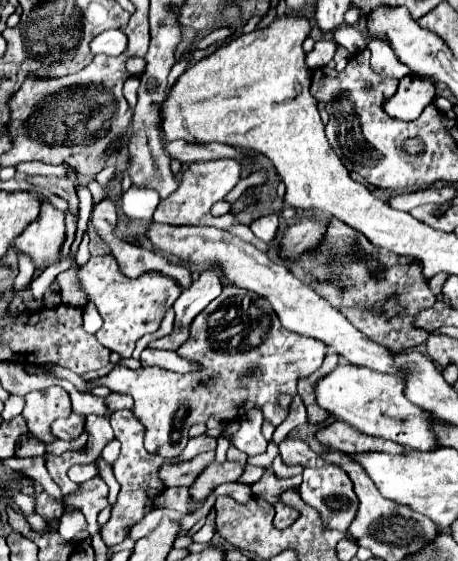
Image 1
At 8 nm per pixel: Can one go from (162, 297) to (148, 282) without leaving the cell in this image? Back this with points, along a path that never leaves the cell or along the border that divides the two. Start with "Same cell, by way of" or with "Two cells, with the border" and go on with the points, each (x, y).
Same cell, by way of (157, 289)

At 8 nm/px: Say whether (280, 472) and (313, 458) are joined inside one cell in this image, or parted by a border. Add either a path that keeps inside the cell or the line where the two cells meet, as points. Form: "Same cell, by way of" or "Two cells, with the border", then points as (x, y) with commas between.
Two cells, with the border (279, 455), (279, 457), (283, 459), (283, 463), (286, 463), (290, 466), (300, 465), (303, 466), (304, 469)

